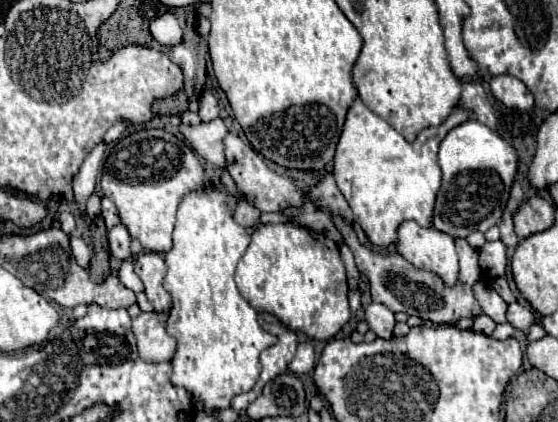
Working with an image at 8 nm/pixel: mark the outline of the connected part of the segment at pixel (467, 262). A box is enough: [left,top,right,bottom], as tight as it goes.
[330,215,482,325]

